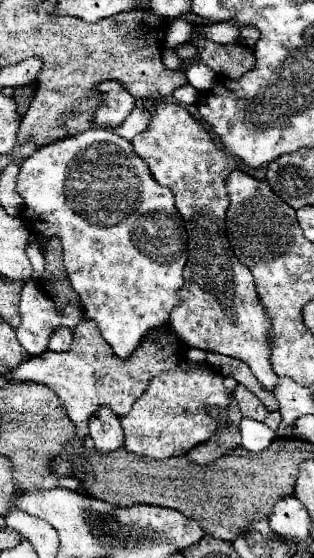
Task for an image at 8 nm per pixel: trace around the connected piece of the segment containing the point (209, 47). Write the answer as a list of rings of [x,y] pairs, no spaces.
[[[194,36],[190,40],[198,50],[198,62],[228,78],[240,78],[254,68],[254,54],[244,44],[216,44],[210,38]]]

